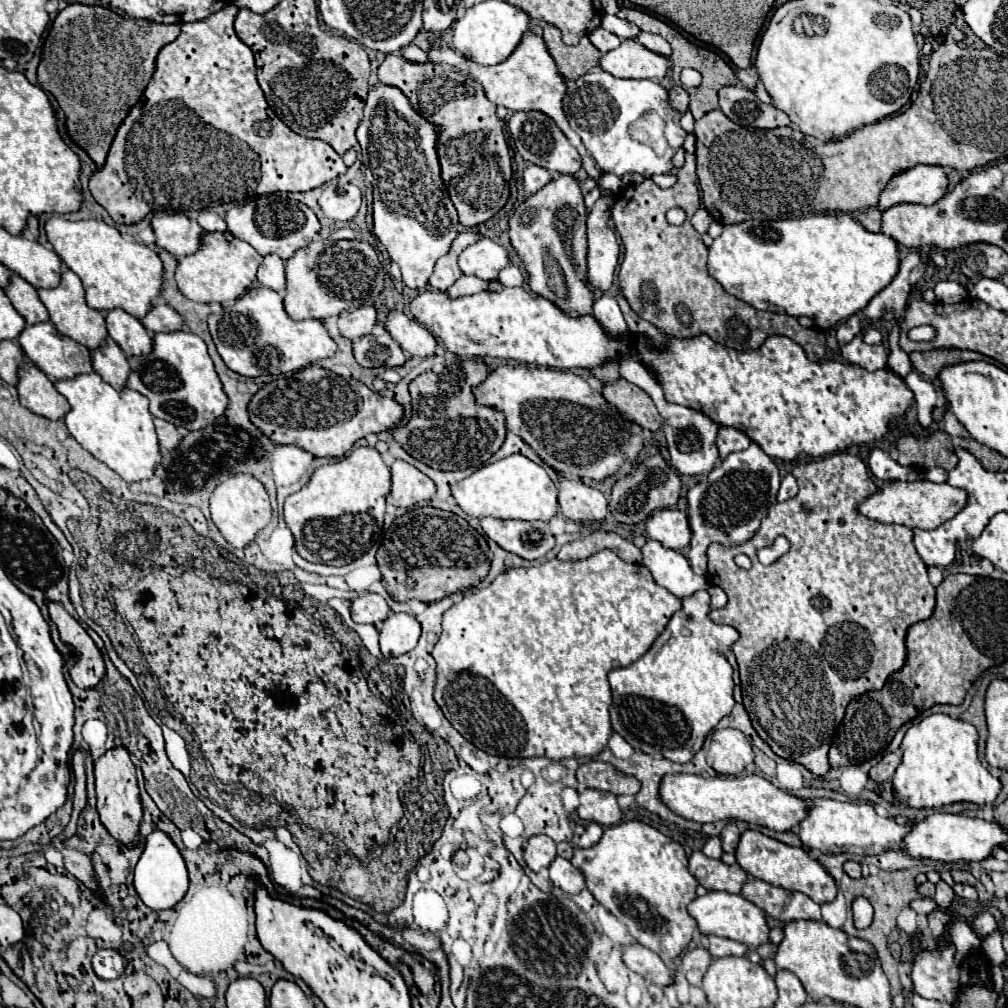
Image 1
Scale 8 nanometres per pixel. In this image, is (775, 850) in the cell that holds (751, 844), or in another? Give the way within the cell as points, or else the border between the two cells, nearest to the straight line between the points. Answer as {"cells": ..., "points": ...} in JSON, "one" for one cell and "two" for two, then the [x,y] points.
{"cells":"one","points":[[758,842]]}

